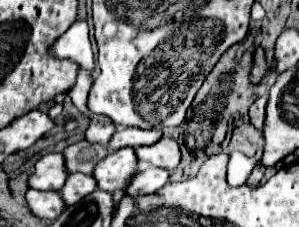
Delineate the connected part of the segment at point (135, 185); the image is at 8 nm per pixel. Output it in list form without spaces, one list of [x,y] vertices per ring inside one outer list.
[[[150,167],[146,171],[140,171],[138,175],[132,177],[126,193],[130,197],[140,197],[140,195],[152,195],[158,189],[162,189],[170,179],[170,171],[168,169],[160,169],[160,167]]]

